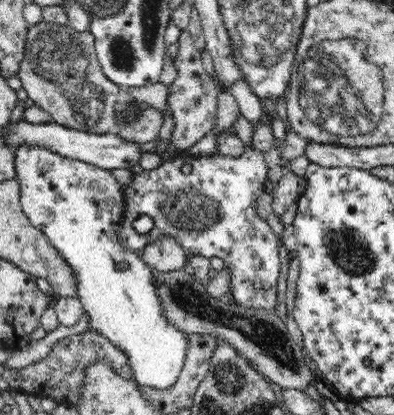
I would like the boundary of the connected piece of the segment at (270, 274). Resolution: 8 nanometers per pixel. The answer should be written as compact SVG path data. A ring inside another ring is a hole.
M266 114L262 116L260 125L254 128L253 146L246 147L245 152L237 158L225 155L212 157L193 158L187 153L179 152L172 161L162 161L154 170L143 171L136 174L130 187L125 186L126 208L125 222L119 230L123 247L131 251L143 251L145 246L160 238L162 234L171 234L179 241L187 256L203 255L209 259L219 257L225 261L231 270L231 290L233 294L228 298L234 300L243 308L264 308L273 311L277 304L277 282L281 272L279 260L280 242L268 222L262 220L257 214L257 198L264 190L270 188L268 184L268 168L265 165L264 152L273 148L273 133L271 133L271 120ZM185 164L191 166L191 171L186 174L181 169ZM141 216L150 216L155 223L154 228L147 233L139 233L133 224Z

